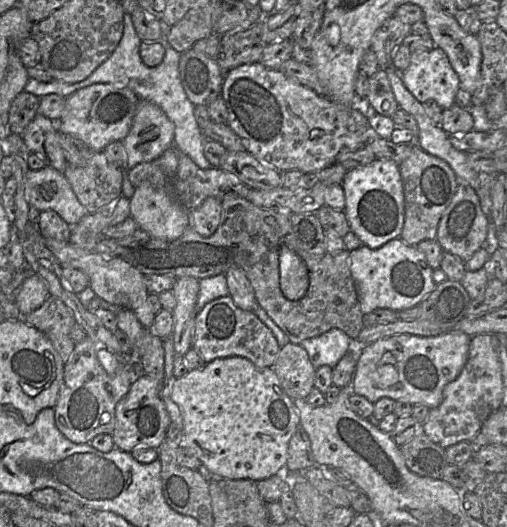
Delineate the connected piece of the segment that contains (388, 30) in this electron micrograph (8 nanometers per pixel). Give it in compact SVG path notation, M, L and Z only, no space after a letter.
M391 17L376 30L371 40L370 50L377 57L379 69L386 70L392 66L393 53L411 34L411 25L397 17Z

